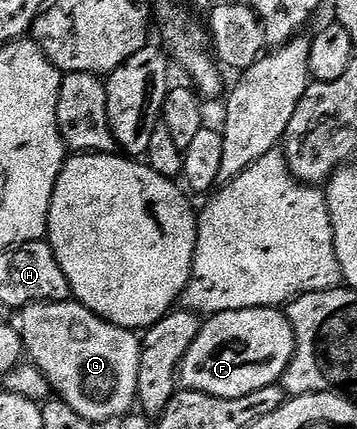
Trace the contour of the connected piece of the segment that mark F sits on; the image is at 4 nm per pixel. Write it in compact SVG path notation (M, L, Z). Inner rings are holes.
M263 306L214 314L201 325L194 344L190 344L178 371L178 382L185 390L197 390L219 398L250 396L250 392L258 392L258 388L277 385L295 351L294 328L283 309Z

